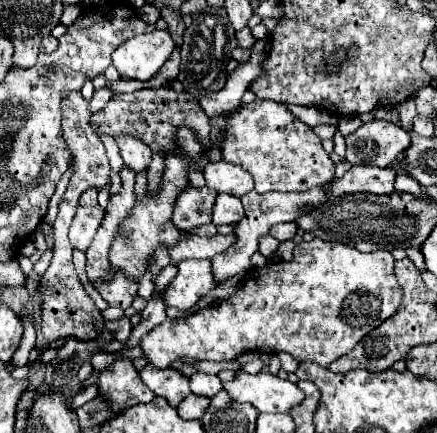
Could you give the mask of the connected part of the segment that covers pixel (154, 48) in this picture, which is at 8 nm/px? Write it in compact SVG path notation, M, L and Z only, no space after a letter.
M168 30L140 34L114 50L112 64L124 78L150 80L170 58L174 46L176 44Z

